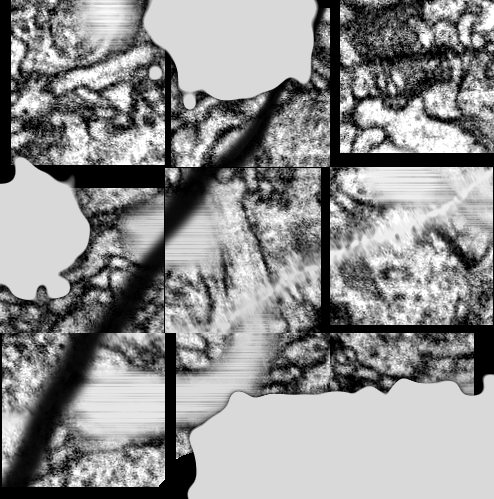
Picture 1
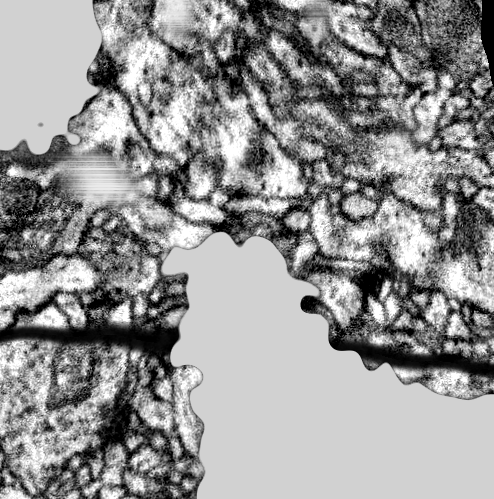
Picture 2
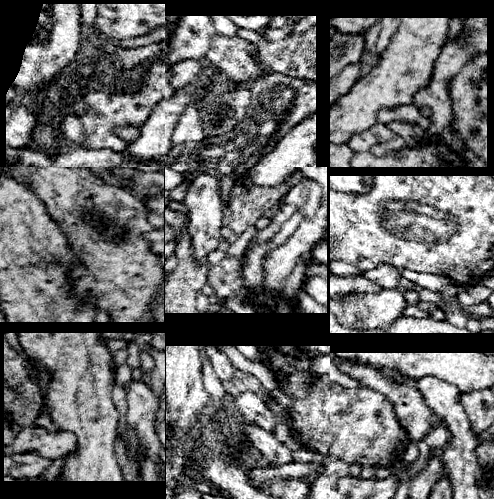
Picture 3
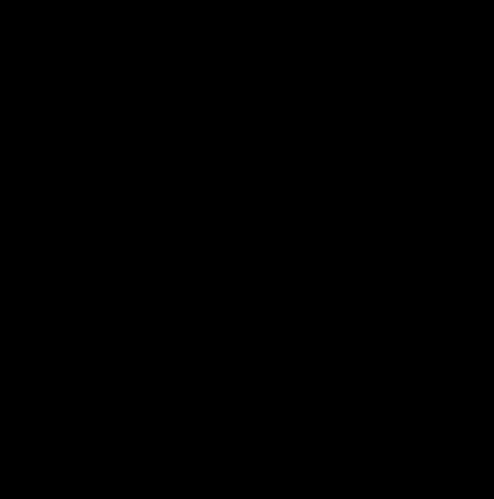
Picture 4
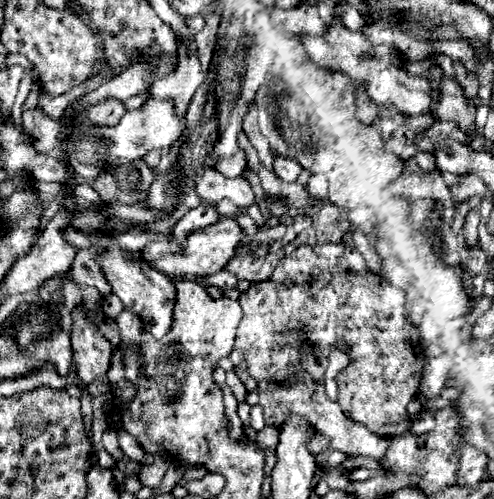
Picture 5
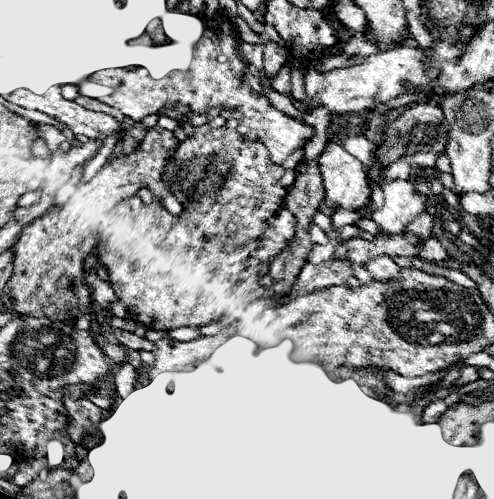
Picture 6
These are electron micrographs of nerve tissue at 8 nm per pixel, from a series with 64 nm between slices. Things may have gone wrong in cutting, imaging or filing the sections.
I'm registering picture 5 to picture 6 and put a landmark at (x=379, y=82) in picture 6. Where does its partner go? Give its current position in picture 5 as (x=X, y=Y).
(x=102, y=246)

